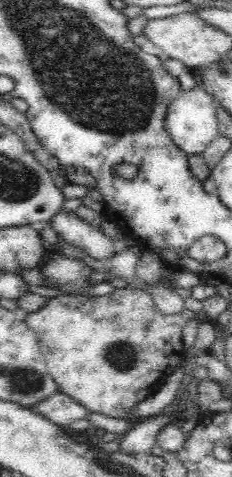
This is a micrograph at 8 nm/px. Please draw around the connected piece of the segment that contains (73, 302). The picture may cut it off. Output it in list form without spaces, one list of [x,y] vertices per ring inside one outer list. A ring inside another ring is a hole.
[[[129,287],[111,294],[83,298],[70,295],[52,297],[39,311],[22,316],[39,338],[41,353],[59,392],[71,395],[93,413],[127,419],[128,409],[155,394],[165,376],[181,365],[186,355],[182,341],[185,325],[194,320],[201,321],[203,316],[187,307],[181,309],[181,313],[166,315],[157,308],[151,295]]]

